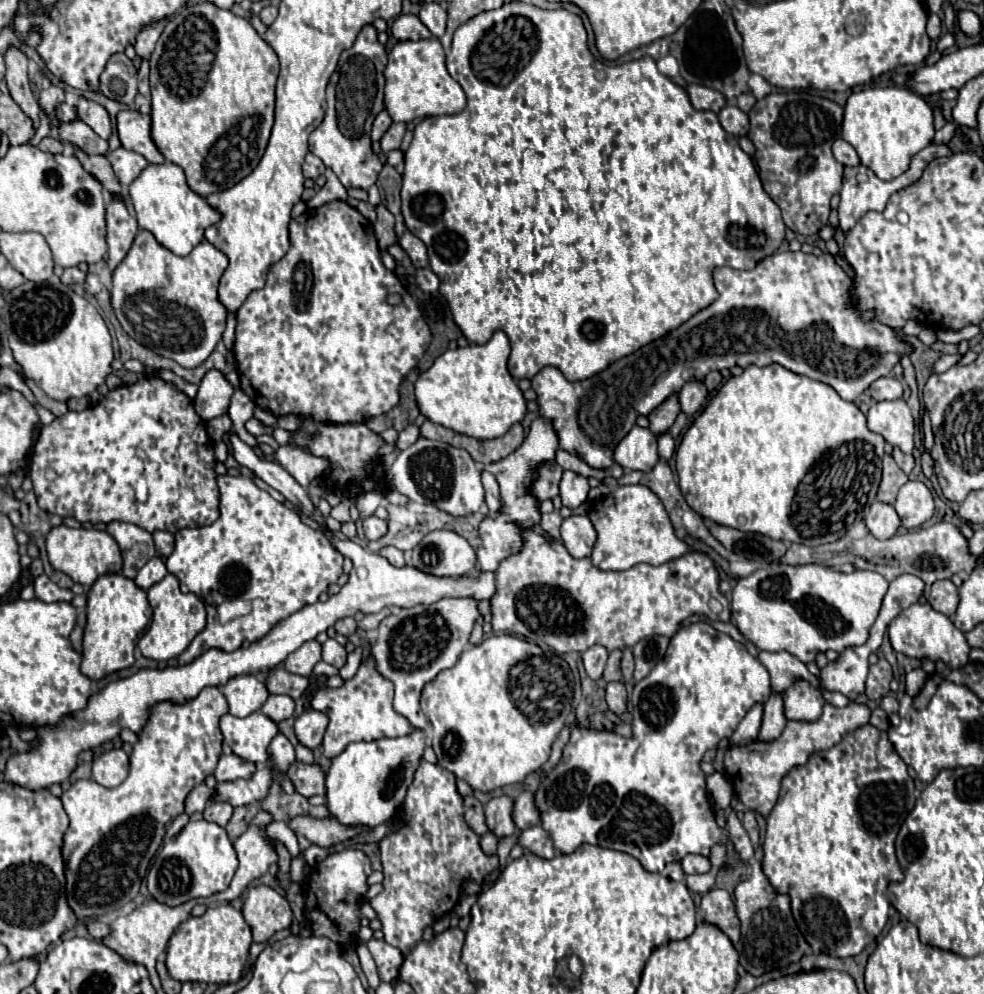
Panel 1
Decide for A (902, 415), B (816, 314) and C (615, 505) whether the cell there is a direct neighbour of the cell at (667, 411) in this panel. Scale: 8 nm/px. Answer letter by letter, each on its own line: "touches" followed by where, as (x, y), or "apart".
A: apart
B: touches (662, 401)
C: apart

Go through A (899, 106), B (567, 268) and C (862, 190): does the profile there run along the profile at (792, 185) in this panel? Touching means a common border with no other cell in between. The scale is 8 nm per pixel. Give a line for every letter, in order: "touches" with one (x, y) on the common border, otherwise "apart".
A: touches (841, 121)
B: touches (768, 193)
C: touches (841, 180)

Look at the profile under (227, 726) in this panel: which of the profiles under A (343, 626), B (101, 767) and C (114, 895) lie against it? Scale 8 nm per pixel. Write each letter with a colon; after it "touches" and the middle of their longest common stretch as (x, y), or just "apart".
A: apart
B: apart
C: touches (219, 726)

